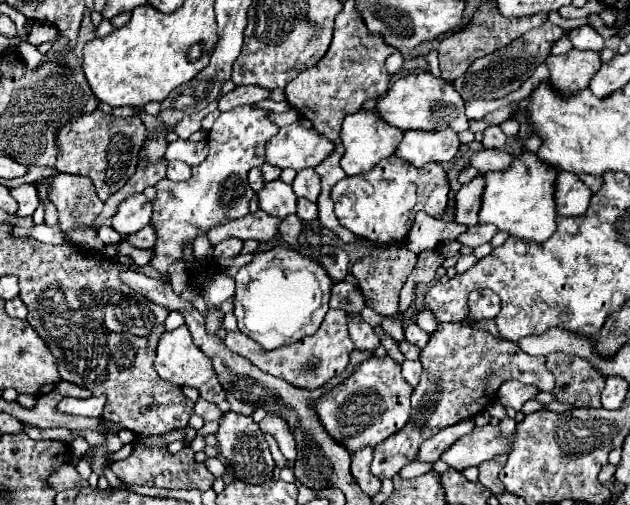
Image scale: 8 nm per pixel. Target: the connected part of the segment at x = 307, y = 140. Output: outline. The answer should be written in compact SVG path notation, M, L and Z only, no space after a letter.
M292 123L280 129L266 145L266 161L280 169L304 169L318 167L334 151L334 143L320 135L316 129L306 129L300 123Z

